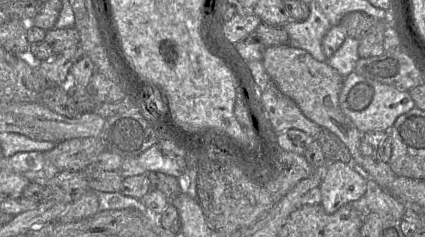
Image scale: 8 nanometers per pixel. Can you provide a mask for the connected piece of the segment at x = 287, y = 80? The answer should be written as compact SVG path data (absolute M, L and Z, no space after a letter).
M290 45L266 47L262 62L278 89L291 98L308 119L334 133L346 145L352 160L362 166L381 187L390 190L390 183L397 175L388 163L361 153L362 133L340 109L339 93L344 78L326 61L317 61L306 50Z

